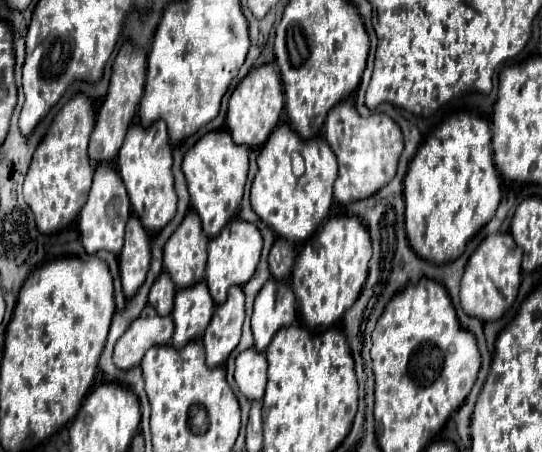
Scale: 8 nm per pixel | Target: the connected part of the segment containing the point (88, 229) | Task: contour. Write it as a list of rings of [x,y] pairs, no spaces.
[[[104,163],[94,171],[94,183],[90,189],[90,197],[80,213],[78,225],[80,225],[82,245],[84,245],[86,253],[110,251],[114,255],[120,255],[122,245],[124,245],[124,227],[126,227],[128,219],[130,219],[130,201],[126,195],[126,187],[124,187],[118,171],[112,165]]]

